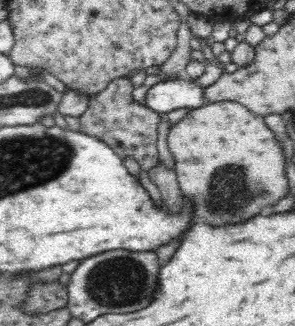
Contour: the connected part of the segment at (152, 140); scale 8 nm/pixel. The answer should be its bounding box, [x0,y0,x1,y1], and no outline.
[79,78,160,171]

